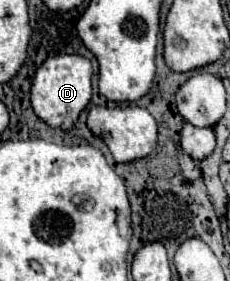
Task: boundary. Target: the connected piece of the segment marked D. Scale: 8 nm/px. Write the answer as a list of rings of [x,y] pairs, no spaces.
[[[56,55],[46,59],[32,81],[32,109],[50,127],[76,123],[92,99],[92,63],[82,55]]]

